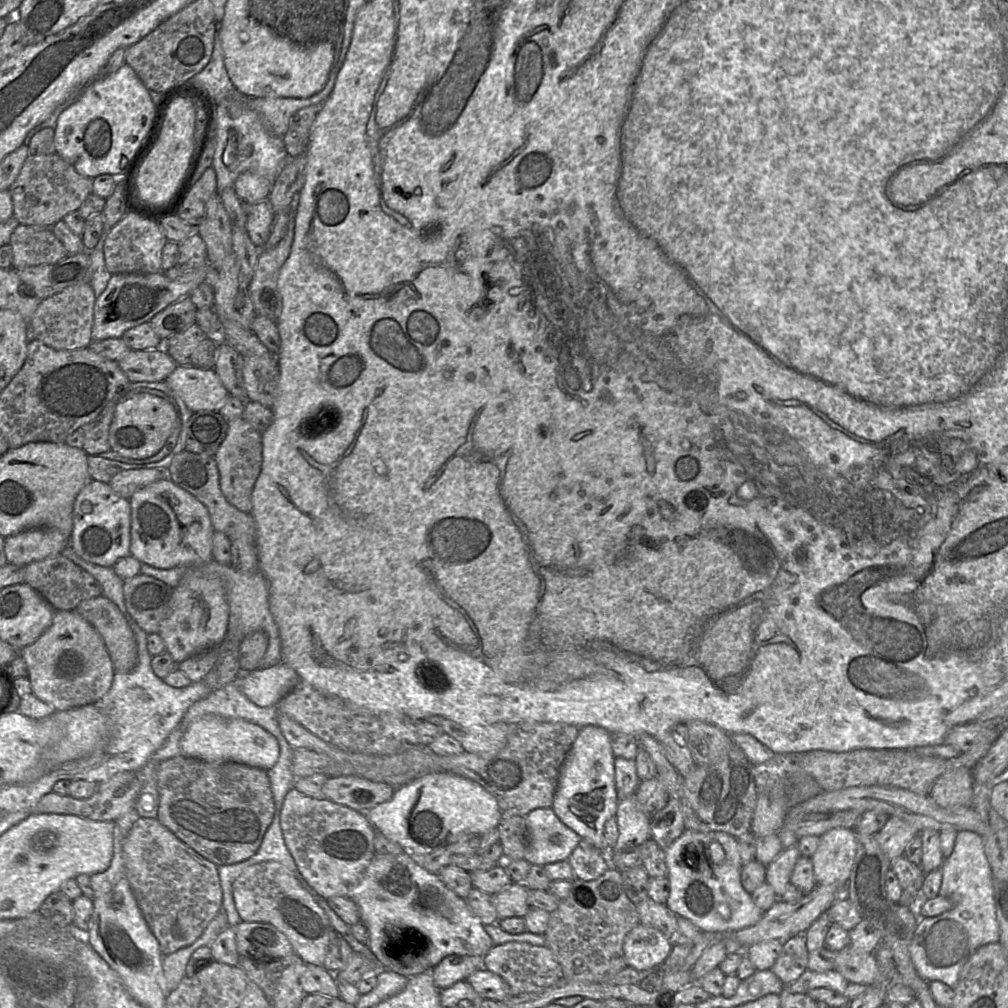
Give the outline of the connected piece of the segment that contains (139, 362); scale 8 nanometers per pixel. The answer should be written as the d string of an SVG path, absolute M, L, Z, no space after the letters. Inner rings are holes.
M163 347L130 349L117 363L131 382L165 381L178 366Z

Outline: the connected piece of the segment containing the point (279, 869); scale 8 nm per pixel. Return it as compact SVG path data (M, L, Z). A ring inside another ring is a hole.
M266 861L245 868L233 882L236 910L243 922L270 923L289 940L304 963L323 967L334 929L319 901L304 888L296 875L277 861Z

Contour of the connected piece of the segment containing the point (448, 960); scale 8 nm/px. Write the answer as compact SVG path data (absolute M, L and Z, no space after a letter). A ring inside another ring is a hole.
M446 956L431 969L435 986L442 990L458 981L466 981L470 974L482 967L482 960L479 956Z

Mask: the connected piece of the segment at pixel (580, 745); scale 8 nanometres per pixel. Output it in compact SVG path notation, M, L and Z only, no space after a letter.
M594 725L579 729L560 768L551 806L561 822L605 855L608 851L604 850L602 830L605 822L615 816L618 803L610 735Z

